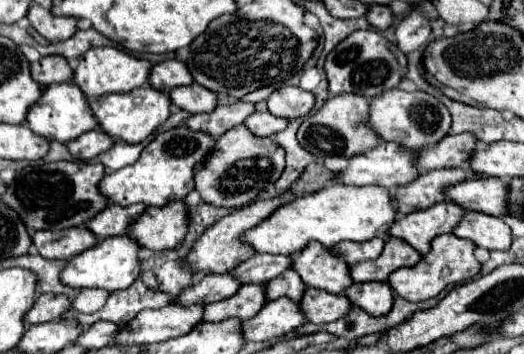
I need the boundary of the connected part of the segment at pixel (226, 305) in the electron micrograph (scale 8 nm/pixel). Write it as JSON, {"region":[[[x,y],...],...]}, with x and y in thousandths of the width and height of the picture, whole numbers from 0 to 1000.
{"region":[[[468,802],[441,842],[410,853],[403,864],[391,864],[387,904],[391,910],[422,910],[433,898],[475,904],[490,887],[490,876],[498,876],[502,859],[506,859],[506,808]]]}

